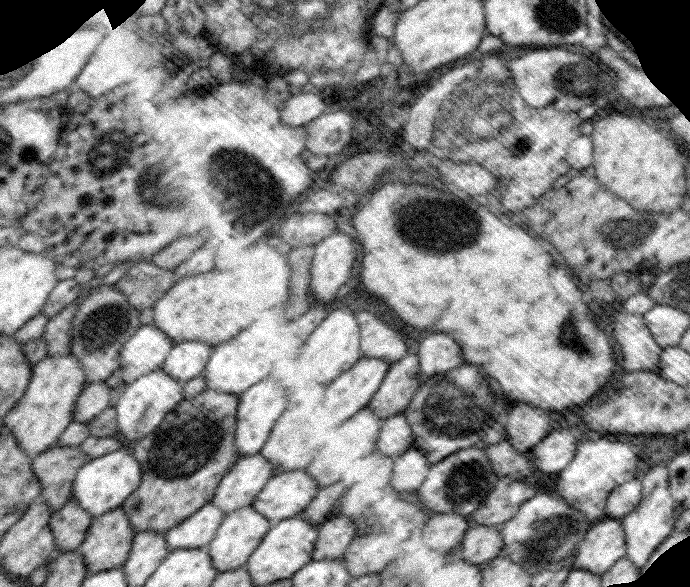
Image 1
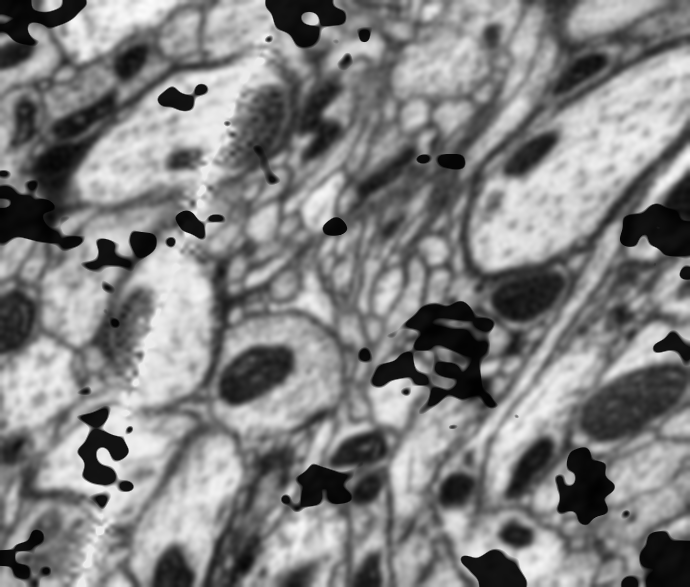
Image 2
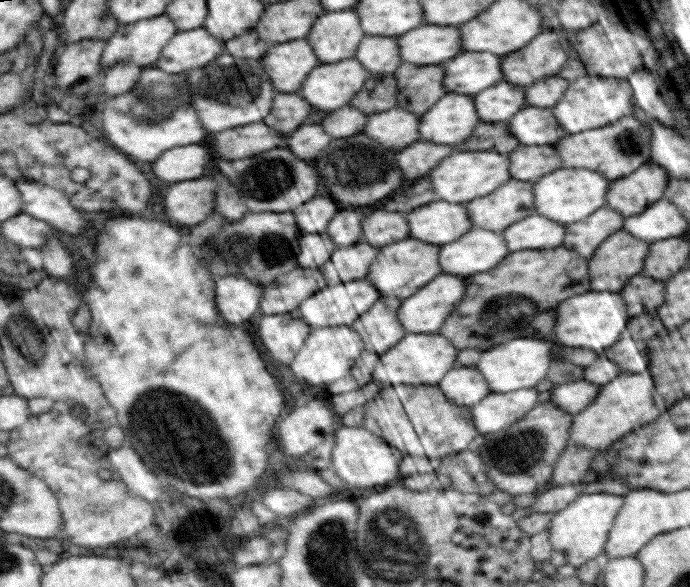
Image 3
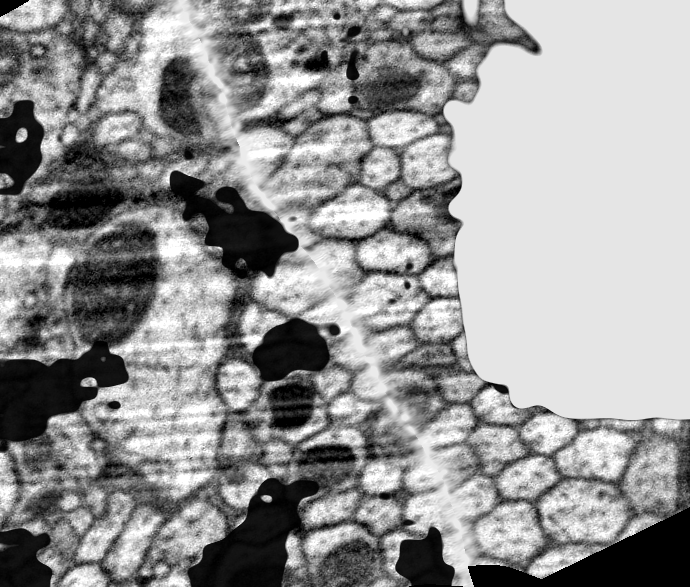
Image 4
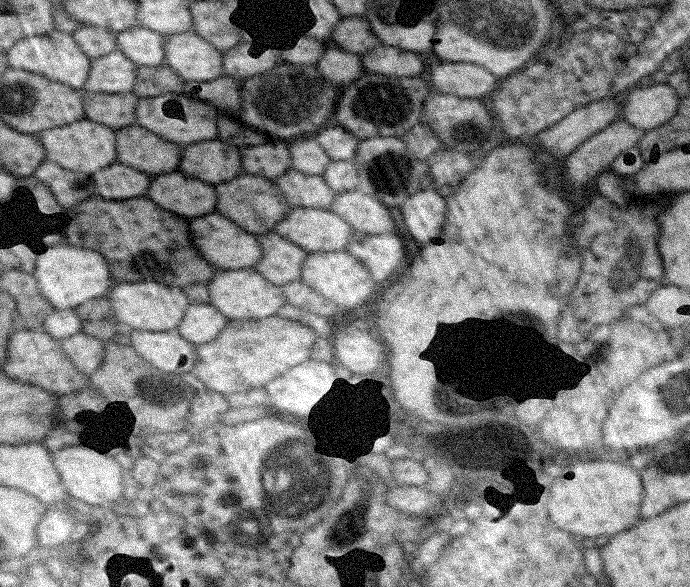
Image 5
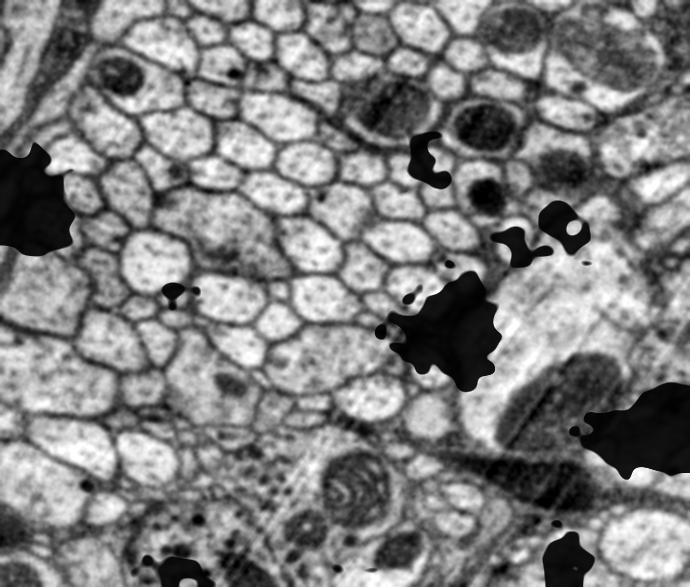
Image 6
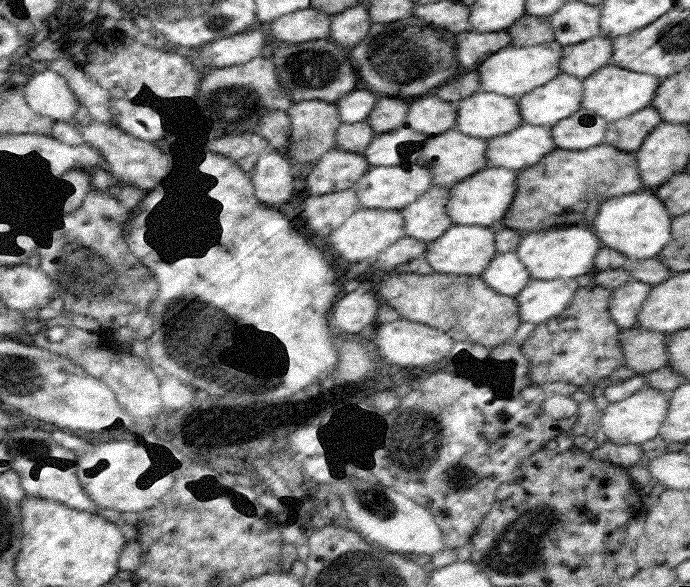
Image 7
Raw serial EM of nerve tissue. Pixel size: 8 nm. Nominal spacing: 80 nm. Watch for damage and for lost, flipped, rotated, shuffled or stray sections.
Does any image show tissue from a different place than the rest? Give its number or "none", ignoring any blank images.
2

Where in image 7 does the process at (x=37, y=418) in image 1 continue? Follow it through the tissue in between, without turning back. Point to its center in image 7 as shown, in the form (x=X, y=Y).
(x=678, y=303)

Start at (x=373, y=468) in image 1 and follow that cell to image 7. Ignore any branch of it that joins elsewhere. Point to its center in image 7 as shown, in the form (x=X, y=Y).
(x=386, y=116)

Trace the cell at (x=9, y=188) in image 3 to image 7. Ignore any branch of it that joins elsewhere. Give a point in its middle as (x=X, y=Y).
(x=48, y=94)

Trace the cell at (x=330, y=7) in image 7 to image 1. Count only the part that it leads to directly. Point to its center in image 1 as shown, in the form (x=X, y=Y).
(x=481, y=543)

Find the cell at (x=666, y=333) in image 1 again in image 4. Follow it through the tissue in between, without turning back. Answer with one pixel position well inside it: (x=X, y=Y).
(x=94, y=543)

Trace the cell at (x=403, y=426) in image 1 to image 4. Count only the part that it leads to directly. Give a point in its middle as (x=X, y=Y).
(x=330, y=381)

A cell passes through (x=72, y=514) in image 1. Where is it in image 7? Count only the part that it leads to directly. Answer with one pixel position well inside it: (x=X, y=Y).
(x=683, y=193)

